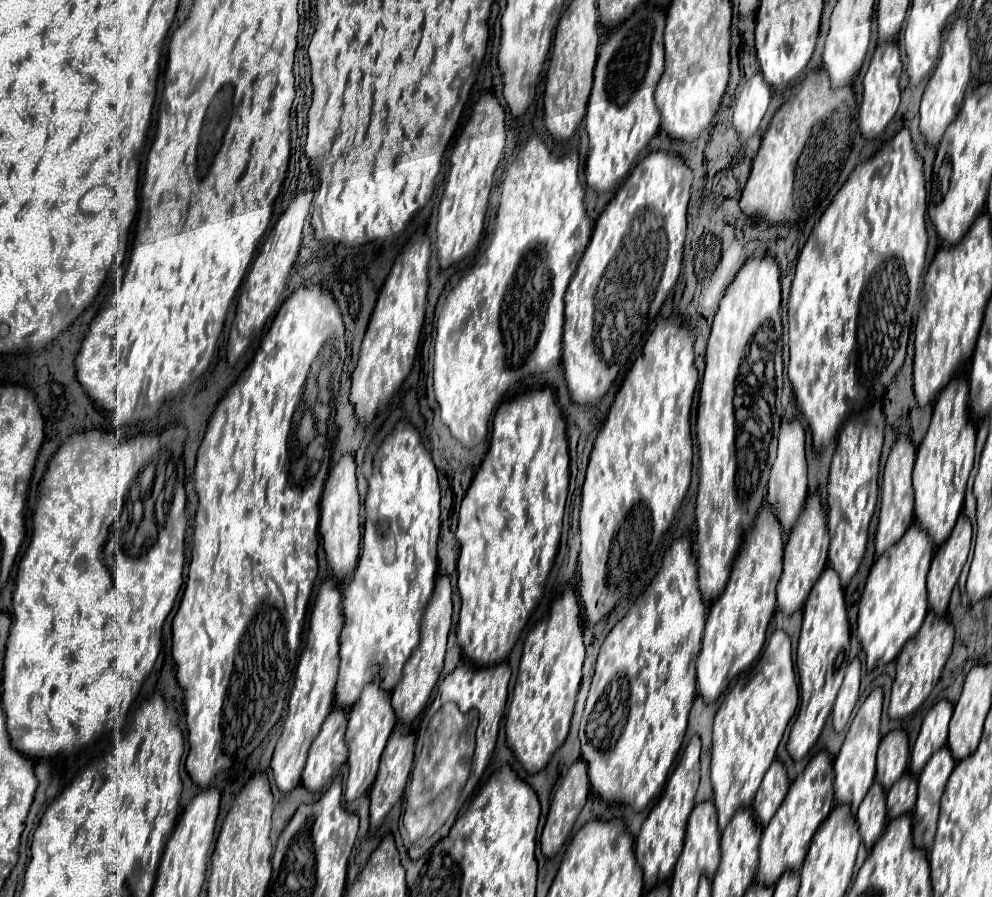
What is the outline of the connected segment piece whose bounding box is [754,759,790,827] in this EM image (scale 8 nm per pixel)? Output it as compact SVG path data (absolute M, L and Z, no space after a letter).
M776 759L770 769L766 771L762 785L756 793L754 799L754 811L756 811L756 819L762 827L766 827L770 823L770 819L774 817L774 813L778 811L780 803L784 801L786 793L788 793L788 777L786 777L786 769L784 765Z

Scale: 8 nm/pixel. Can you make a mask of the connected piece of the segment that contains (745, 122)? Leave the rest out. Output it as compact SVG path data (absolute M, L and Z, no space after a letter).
M756 73L752 79L744 83L742 91L736 97L736 107L734 107L734 129L742 143L756 133L768 109L770 97L772 91L770 85L764 81L762 73Z

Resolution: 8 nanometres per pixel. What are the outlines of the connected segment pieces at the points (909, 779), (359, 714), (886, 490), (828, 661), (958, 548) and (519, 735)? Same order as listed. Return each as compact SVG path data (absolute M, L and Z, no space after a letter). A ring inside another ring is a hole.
M906 773L898 783L894 783L894 787L888 791L888 819L896 819L914 809L916 789L918 781L910 773Z
M378 681L366 685L366 689L362 691L362 699L348 713L346 745L350 749L350 757L348 757L350 775L348 775L348 783L344 789L344 799L348 803L370 791L370 787L376 779L376 773L378 773L380 755L384 751L384 745L386 745L394 725L396 725L396 715L394 715L394 709L390 705L390 693L382 691L378 687Z
M906 435L898 437L894 443L886 467L884 467L884 481L882 481L882 501L880 501L880 515L878 515L878 531L876 531L876 555L886 553L892 545L900 541L906 529L914 521L914 491L912 491L912 467L916 461L916 449Z
M826 567L816 585L810 591L810 597L804 605L804 623L802 623L802 633L800 633L800 643L798 643L798 675L800 675L800 709L798 717L792 725L790 737L788 737L788 753L794 761L800 761L808 755L816 739L820 737L824 723L830 715L832 709L832 699L824 699L822 689L826 685L826 677L834 671L834 661L838 653L850 647L850 625L846 617L846 603L844 603L844 593L840 587L838 573L832 567Z
M962 513L956 521L950 539L942 547L938 547L934 555L928 573L928 605L938 617L946 615L952 589L958 583L962 567L968 559L970 537L972 537L972 525L968 517Z
M566 587L554 601L549 616L539 621L525 640L514 697L506 715L506 743L528 773L542 771L568 735L582 679L582 663L580 605L574 589Z

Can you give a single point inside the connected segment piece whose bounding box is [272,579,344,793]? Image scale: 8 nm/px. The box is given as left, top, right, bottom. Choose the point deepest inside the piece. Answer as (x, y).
(312, 698)

